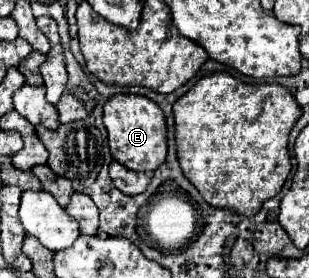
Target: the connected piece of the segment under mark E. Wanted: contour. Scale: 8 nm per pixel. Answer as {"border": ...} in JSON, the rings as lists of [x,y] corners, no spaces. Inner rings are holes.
{"border":[[[114,95],[104,105],[104,125],[114,161],[134,171],[154,171],[166,159],[166,121],[164,111],[140,95]]]}

